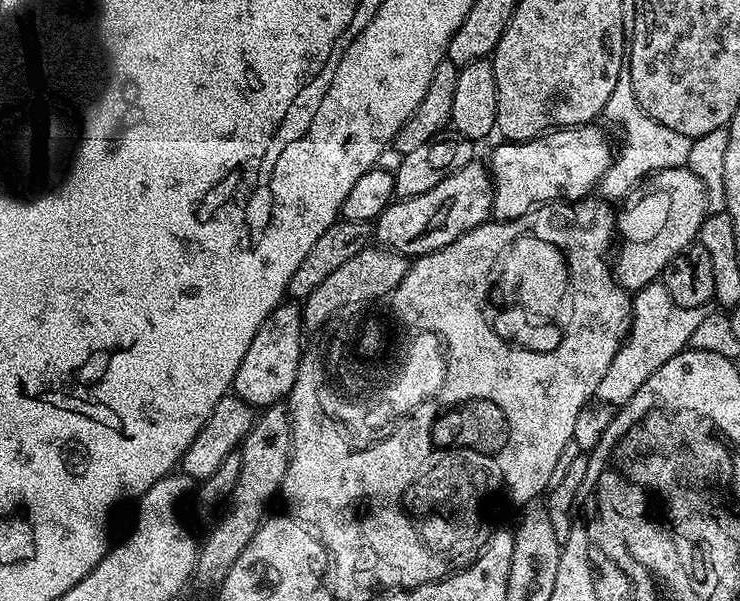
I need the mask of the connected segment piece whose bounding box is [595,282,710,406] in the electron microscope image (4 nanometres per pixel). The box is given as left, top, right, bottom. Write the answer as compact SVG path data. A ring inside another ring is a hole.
M653 282L641 288L632 296L632 324L628 327L628 334L614 354L614 362L610 362L602 382L598 382L595 399L611 406L630 402L630 398L638 394L638 386L642 386L658 366L670 362L670 358L689 347L691 334L709 313L707 307L678 306L663 282Z

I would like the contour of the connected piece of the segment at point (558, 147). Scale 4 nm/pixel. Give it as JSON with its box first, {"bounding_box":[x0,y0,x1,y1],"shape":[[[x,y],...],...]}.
{"bounding_box":[490,123,614,220],"shape":[[[599,123],[575,124],[572,128],[549,130],[536,137],[535,140],[518,140],[500,142],[492,152],[490,161],[493,182],[492,216],[497,220],[513,220],[522,214],[532,212],[542,204],[553,202],[575,202],[585,199],[592,187],[601,183],[607,168],[612,164],[614,144],[599,128]]]}

